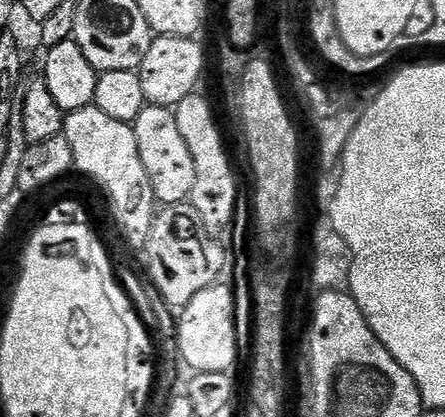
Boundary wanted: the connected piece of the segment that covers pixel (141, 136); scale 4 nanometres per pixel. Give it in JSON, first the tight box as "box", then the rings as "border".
{"box":[133,105,197,205],"border":[[[148,105],[135,119],[133,130],[141,161],[151,178],[153,193],[158,202],[163,205],[188,202],[193,193],[193,181],[197,181],[197,169],[193,169],[193,153],[189,153],[189,145],[185,145],[185,137],[181,137],[174,110]]]}

